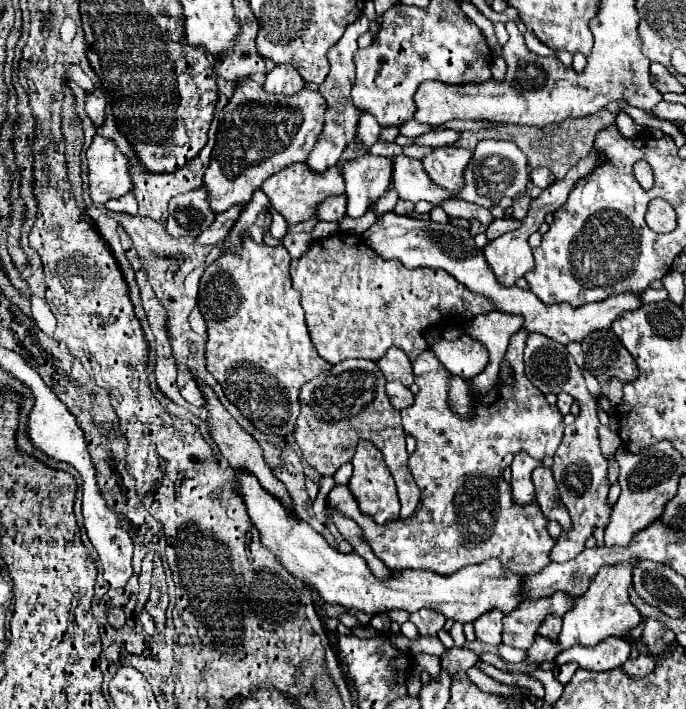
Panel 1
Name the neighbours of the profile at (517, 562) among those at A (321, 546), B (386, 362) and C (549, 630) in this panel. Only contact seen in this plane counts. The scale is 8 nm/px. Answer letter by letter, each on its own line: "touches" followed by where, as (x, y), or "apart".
A: touches (463, 567)
B: touches (413, 372)
C: apart

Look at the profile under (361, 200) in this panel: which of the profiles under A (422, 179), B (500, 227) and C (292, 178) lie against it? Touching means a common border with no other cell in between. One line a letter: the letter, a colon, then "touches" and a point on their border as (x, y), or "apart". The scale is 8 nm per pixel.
A: touches (391, 171)
B: apart
C: touches (343, 180)

